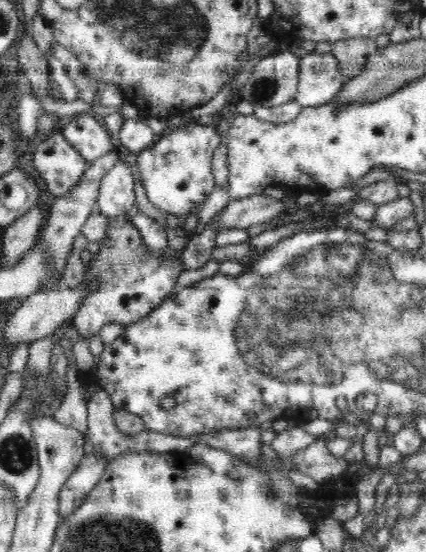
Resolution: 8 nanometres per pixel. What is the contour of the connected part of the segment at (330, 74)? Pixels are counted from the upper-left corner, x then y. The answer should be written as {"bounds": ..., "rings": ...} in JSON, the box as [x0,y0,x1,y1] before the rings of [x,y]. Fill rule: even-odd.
{"bounds":[295,51,346,108],"rings":[[[312,51],[300,59],[295,100],[303,108],[327,104],[346,81],[332,52],[320,54]]]}

